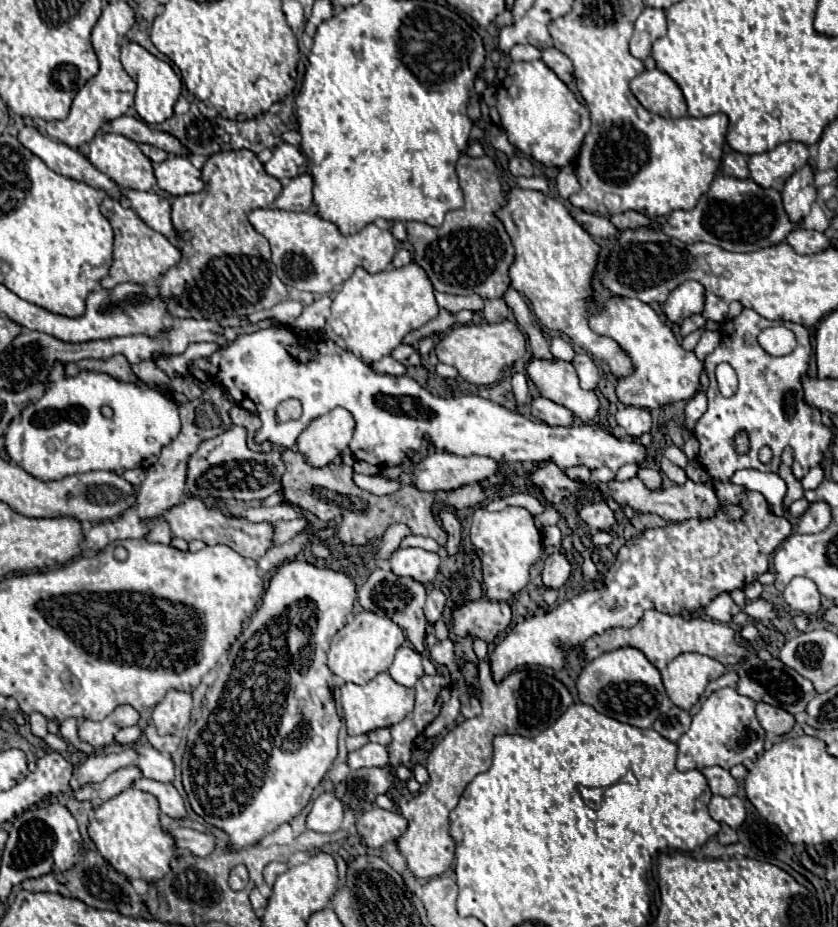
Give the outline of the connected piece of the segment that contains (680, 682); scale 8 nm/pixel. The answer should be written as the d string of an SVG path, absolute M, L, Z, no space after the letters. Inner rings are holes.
M680 654L662 670L662 682L670 700L678 708L690 710L700 700L706 686L724 672L726 668L710 656Z

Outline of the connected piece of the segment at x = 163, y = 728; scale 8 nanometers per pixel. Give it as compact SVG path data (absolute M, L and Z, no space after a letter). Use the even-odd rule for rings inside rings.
M170 690L164 700L154 708L152 720L162 734L176 734L184 730L190 722L192 710L192 696L190 692Z

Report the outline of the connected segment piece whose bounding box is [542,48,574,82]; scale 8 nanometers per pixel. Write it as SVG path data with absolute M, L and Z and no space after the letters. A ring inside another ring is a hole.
M546 48L546 50L542 52L542 60L558 74L560 80L570 82L570 80L574 78L574 76L572 76L572 62L570 62L570 58L568 58L564 52L560 52L560 50L556 50L556 48Z

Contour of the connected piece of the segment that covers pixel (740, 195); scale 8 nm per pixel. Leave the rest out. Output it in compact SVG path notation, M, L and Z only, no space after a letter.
M726 174L714 178L710 190L698 200L692 210L674 210L662 232L682 240L684 244L708 242L732 252L754 252L780 244L788 232L800 228L798 222L792 222L782 206L782 196L778 190L762 188L752 178L738 180Z

